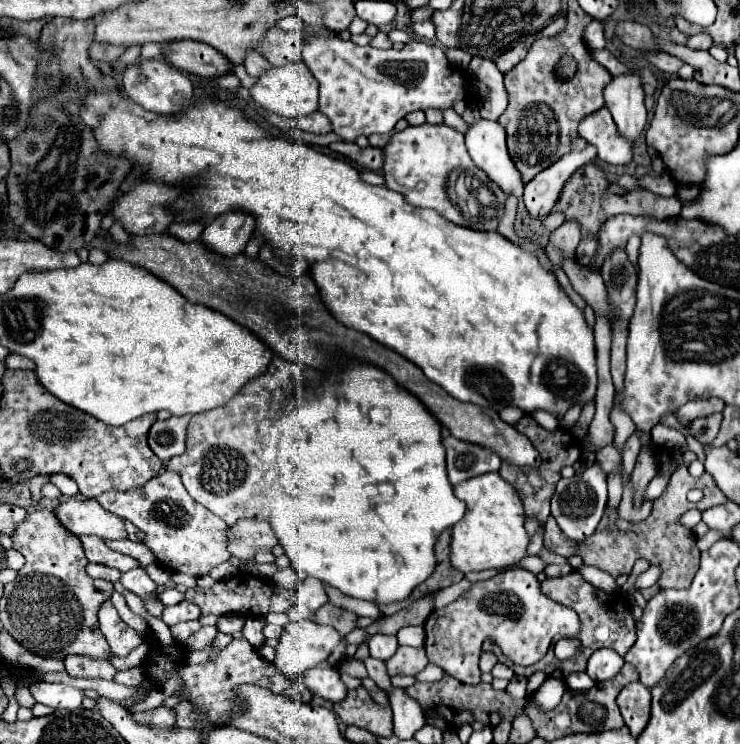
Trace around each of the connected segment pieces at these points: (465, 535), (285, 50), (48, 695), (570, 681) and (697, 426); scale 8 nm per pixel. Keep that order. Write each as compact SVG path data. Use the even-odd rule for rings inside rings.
M497 472L473 476L453 486L455 496L467 504L467 512L451 530L451 566L463 574L481 570L501 570L517 564L525 556L529 536L523 528L523 504L515 488Z
M271 28L265 32L267 36L259 44L259 54L265 56L273 66L281 66L287 62L301 60L301 42L303 32L285 32L279 28Z
M37 682L31 688L31 694L37 702L53 706L53 708L79 708L83 700L83 692L65 684L49 684Z
M585 672L573 674L573 676L567 678L565 682L567 682L567 686L569 686L571 690L589 690L591 686L595 686L595 682L593 682Z
M711 414L707 418L697 418L691 422L691 434L697 438L697 442L707 444L713 442L721 426L721 414Z

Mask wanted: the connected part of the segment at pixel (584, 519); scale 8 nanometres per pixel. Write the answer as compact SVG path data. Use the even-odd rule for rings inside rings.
M597 464L591 468L577 472L573 478L561 478L557 482L557 490L551 500L551 516L557 520L561 532L569 540L585 540L591 536L603 516L607 504L607 482L605 482L605 472Z

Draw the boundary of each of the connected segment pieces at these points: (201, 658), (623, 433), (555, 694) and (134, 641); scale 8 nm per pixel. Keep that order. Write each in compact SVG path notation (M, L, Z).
M214 641L211 643L211 646L203 650L189 651L186 654L186 661L190 664L198 664L207 662L213 649Z
M617 404L611 410L611 422L615 426L615 448L619 454L623 454L623 446L627 438L635 432L635 424L631 422L631 418L627 418L627 414L623 414L623 410Z
M552 676L544 681L532 697L532 701L539 710L548 712L560 703L566 691L566 685L563 682L563 680L552 678Z
M105 600L99 608L99 626L115 656L127 656L143 642L143 638L133 628L125 626L125 622L119 618L115 606L109 600Z

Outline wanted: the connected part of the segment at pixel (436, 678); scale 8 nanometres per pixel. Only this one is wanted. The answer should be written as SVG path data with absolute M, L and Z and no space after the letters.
M427 664L427 668L423 672L419 672L415 678L419 682L441 682L445 678L445 670L435 664Z

